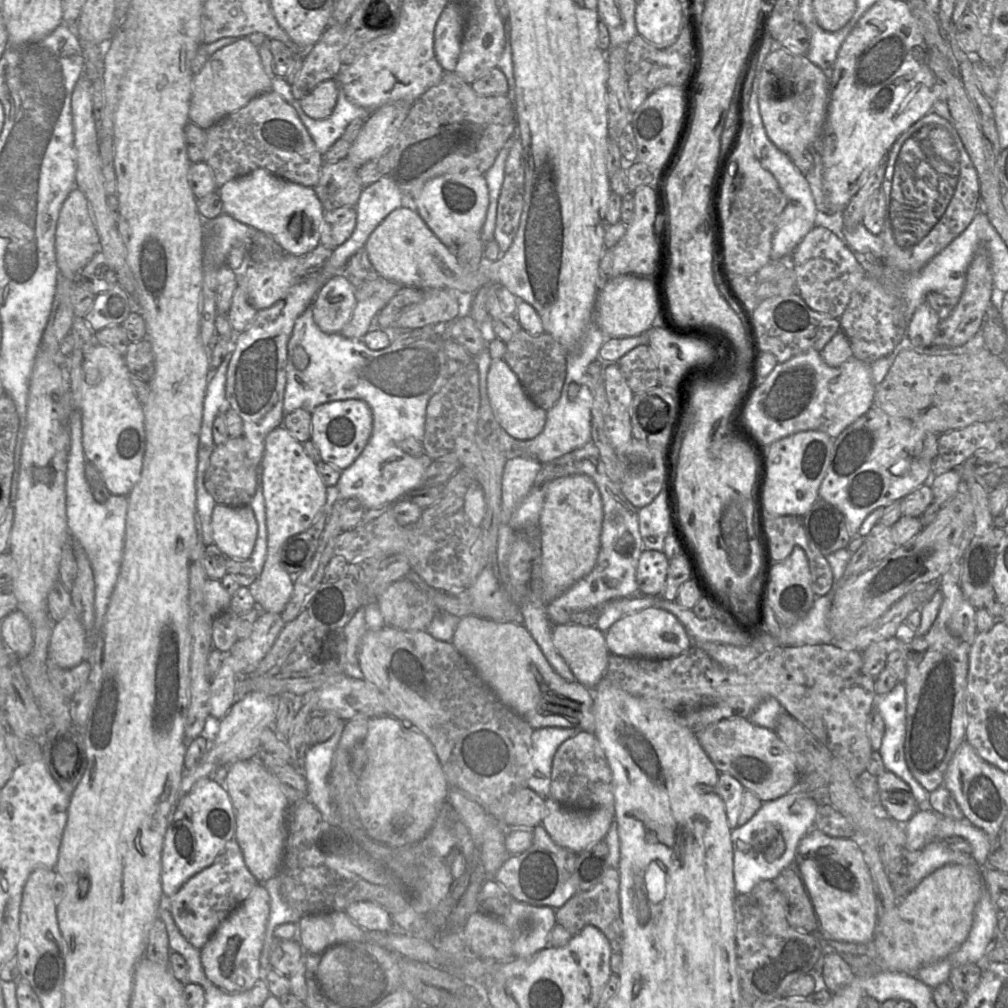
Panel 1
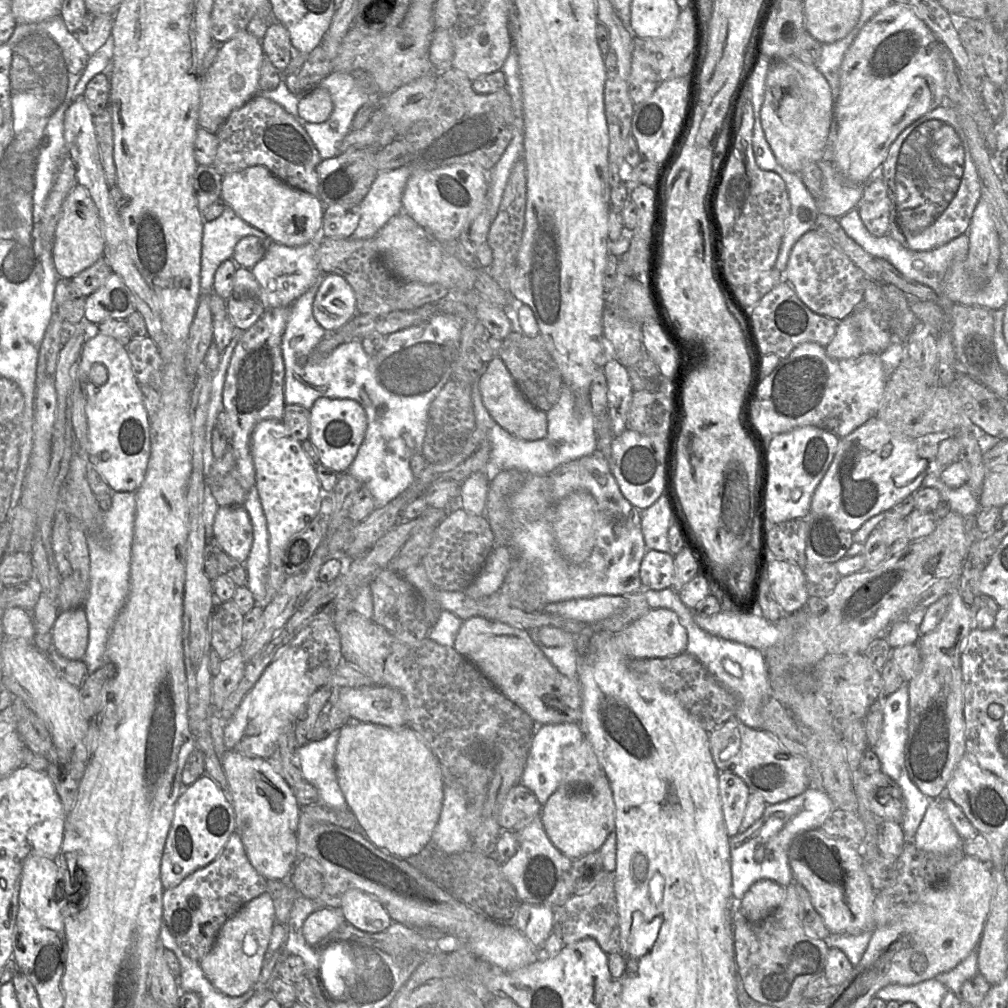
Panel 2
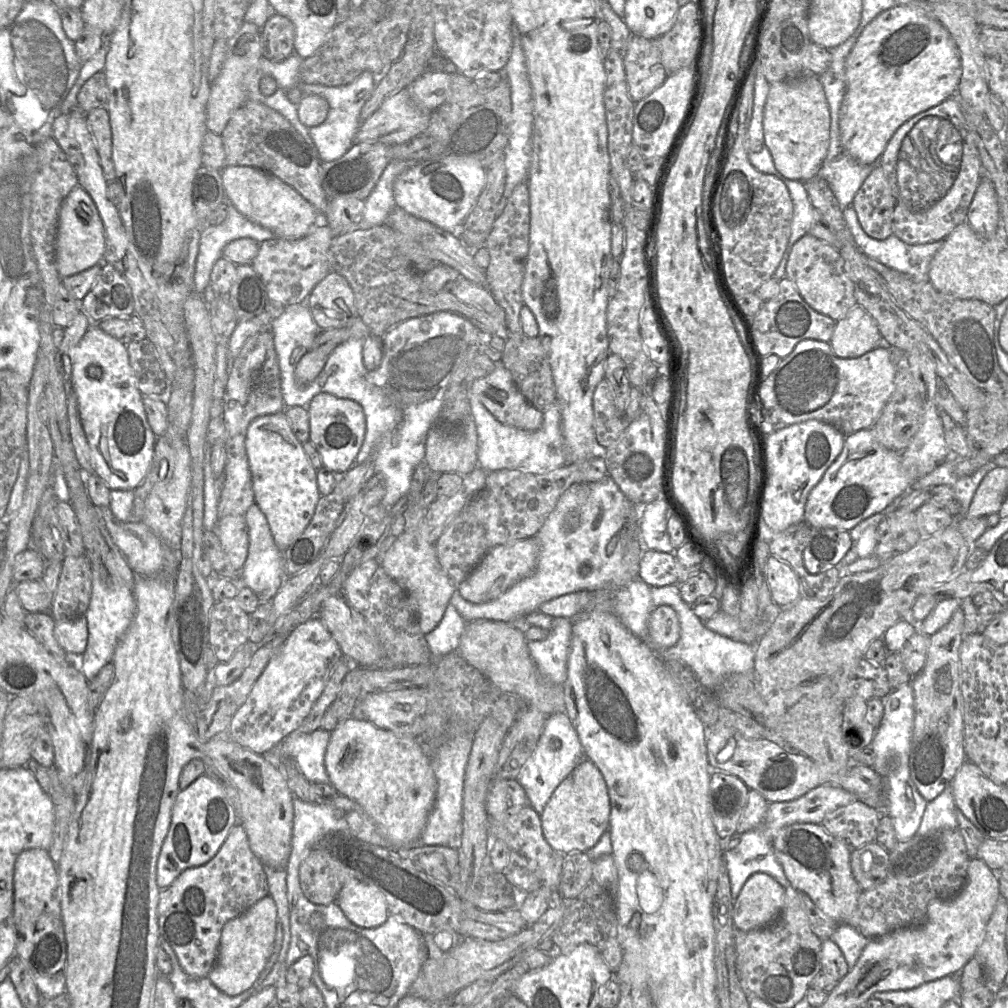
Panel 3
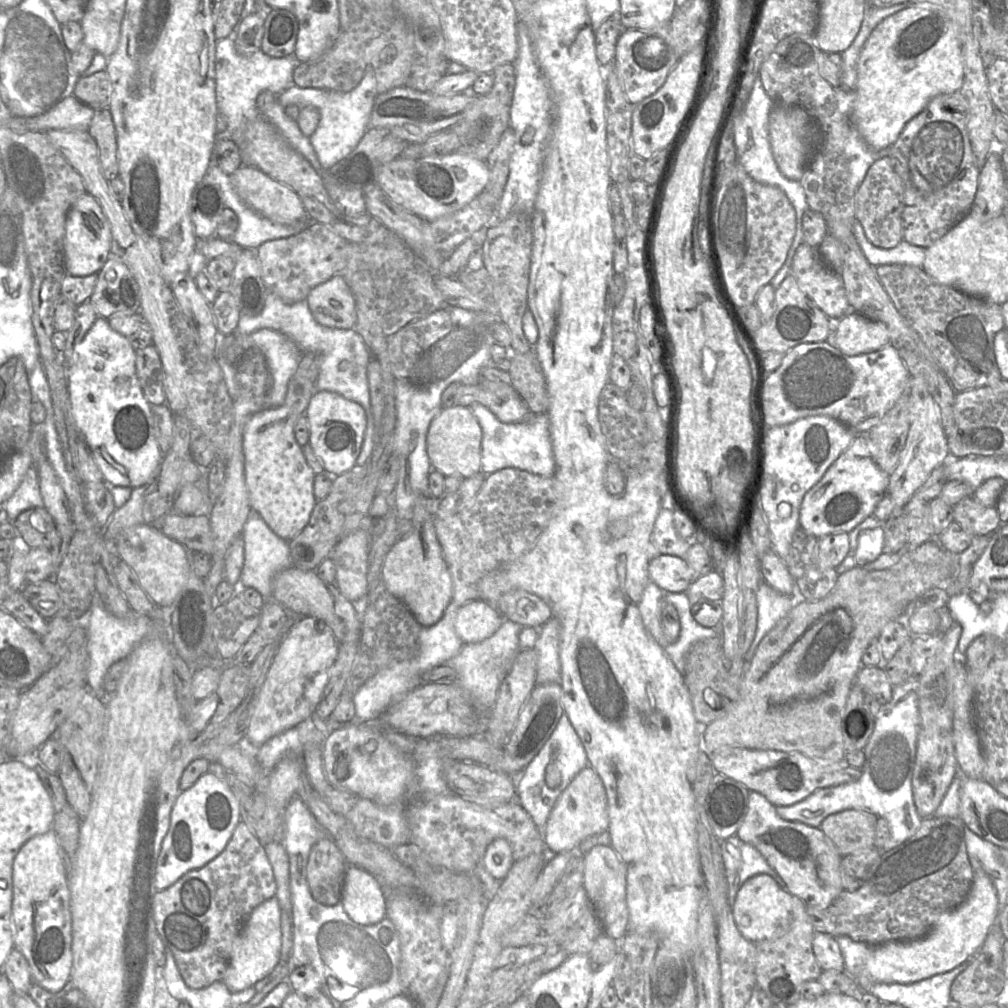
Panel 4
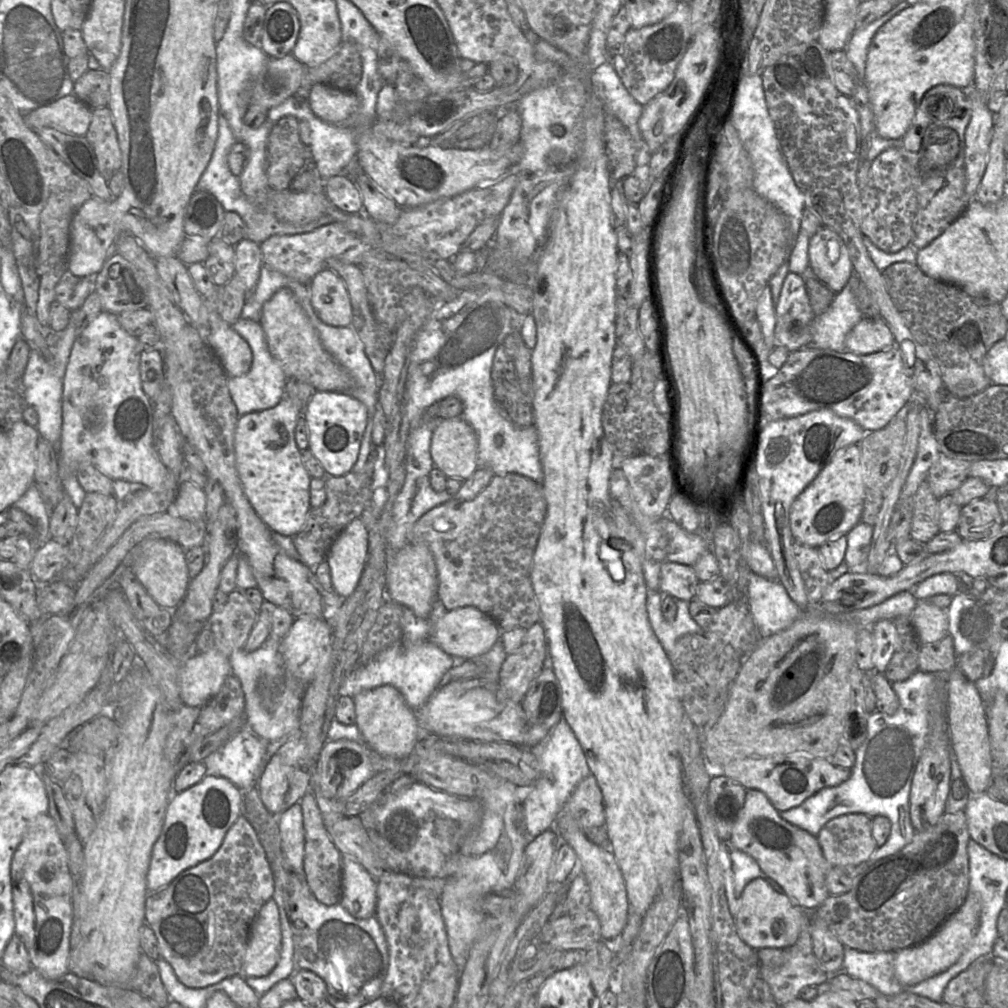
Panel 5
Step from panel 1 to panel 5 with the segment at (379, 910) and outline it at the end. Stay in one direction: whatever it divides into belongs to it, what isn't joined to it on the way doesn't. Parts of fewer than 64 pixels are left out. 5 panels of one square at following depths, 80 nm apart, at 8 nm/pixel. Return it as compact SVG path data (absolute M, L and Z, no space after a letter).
M342 855L342 899L340 903L354 917L375 915L377 880L353 858Z

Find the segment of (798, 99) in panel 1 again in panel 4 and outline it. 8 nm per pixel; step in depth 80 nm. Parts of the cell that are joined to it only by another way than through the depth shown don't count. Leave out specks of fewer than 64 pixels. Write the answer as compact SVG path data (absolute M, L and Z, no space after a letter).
M775 103L769 114L768 129L773 157L780 172L791 180L799 181L824 144L825 132L802 106L780 103Z

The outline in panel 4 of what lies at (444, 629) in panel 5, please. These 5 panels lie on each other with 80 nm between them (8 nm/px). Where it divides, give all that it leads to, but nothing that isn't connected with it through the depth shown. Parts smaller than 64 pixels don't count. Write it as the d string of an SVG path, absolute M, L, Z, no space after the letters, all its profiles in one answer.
M474 600L459 608L454 627L464 644L474 644L491 637L502 622L503 617L493 604Z

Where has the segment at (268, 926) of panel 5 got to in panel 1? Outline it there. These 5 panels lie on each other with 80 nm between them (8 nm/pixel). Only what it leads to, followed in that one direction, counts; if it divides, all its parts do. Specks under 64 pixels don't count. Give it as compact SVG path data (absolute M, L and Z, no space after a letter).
M257 884L248 897L217 927L201 949L201 963L207 978L229 993L250 991L261 978L260 956L270 914L270 896Z

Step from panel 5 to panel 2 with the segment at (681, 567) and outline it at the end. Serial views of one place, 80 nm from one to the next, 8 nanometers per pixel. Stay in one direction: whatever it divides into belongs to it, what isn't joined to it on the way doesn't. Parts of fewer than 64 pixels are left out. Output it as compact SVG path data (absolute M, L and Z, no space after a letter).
M647 550L639 572L643 589L663 590L672 587L674 558L671 553Z

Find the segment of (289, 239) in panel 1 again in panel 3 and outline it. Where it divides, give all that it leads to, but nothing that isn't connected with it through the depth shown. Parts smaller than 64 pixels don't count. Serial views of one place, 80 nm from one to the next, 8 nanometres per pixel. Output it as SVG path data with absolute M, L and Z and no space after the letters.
M227 166L221 170L225 198L250 221L272 231L276 237L295 240L307 235L320 220L314 207L295 189L255 167Z

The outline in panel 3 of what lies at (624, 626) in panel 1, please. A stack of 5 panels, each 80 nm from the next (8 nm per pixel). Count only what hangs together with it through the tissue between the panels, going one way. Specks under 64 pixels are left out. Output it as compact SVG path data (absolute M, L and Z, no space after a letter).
M668 605L655 607L648 619L648 644L653 650L674 646L681 634L676 611Z

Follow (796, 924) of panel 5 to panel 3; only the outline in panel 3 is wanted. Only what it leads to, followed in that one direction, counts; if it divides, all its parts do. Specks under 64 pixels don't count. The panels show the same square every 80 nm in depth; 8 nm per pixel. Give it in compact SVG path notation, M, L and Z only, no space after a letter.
M767 873L751 875L734 902L733 919L738 931L766 927L780 914L785 888Z

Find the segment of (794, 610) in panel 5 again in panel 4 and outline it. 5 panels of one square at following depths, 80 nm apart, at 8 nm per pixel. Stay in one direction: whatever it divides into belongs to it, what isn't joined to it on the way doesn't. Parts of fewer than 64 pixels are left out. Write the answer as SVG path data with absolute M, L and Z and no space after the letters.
M765 581L760 582L757 591L757 627L754 639L744 655L744 661L750 662L763 637L783 619L796 603L806 601L796 584L791 595L776 591Z

